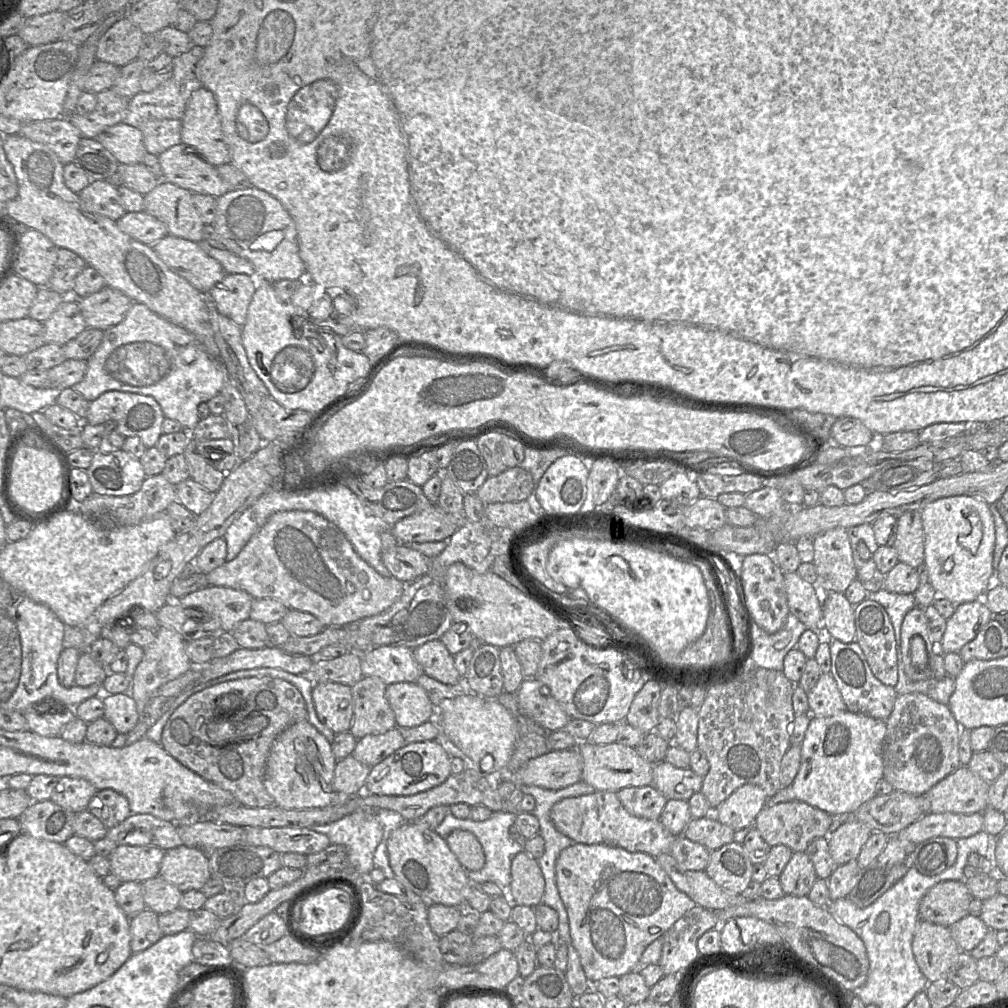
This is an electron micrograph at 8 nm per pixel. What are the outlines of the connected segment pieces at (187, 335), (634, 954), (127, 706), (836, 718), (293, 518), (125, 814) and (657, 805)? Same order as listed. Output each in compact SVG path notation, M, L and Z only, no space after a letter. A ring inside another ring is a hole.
M133 302L120 323L104 330L100 345L87 359L84 378L69 388L80 393L89 402L111 390L150 395L161 406L166 418L178 421L189 432L200 420L198 405L207 403L219 394L227 379L224 364L220 359L213 358L195 335L154 313L146 305Z
M574 843L562 850L556 861L556 884L567 911L572 945L590 983L631 972L647 946L696 905L675 886L654 856L604 844Z
M129 692L103 694L104 718L108 720L119 734L129 733L140 720L136 702Z
M845 710L828 717L813 717L801 743L801 764L791 784L795 800L803 801L835 816L850 813L876 796L876 786L883 779L883 744L886 721Z
M291 510L274 513L266 523L251 537L243 547L237 557L231 561L225 562L222 566L215 568L206 574L209 586L226 586L229 588L245 591L254 599L272 598L279 600L289 609L308 612L317 617L325 627L344 626L363 618L377 615L390 606L392 606L403 594L406 583L396 579L393 576L384 577L380 575L372 566L364 561L354 550L352 544L346 538L344 533L332 522L322 515L313 511Z
M112 789L98 790L87 810L108 829L117 826L132 814L127 798Z
M653 785L626 787L616 793L631 815L646 819L659 819L668 801Z

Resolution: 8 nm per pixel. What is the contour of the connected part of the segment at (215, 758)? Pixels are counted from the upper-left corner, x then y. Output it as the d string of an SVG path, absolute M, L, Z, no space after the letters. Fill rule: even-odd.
M269 676L248 677L216 684L201 690L184 701L166 722L161 745L164 750L202 778L230 792L235 802L247 807L270 807L273 797L264 786L267 759L274 740L289 726L307 719L304 698L290 682ZM236 693L242 699L241 708L220 715L216 700L223 694Z

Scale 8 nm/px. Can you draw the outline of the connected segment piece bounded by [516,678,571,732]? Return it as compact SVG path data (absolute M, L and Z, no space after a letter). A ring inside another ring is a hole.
M524 678L516 696L524 713L549 732L561 730L571 719L538 679Z

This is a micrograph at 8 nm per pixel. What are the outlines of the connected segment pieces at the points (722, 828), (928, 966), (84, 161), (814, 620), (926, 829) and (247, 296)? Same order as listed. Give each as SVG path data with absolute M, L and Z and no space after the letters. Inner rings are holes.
M713 814L691 819L682 833L685 838L703 845L709 851L733 842L734 834L731 827L719 822Z
M920 921L912 941L917 965L928 982L947 980L948 970L960 949L949 927Z
M81 138L73 162L91 181L105 180L121 166L115 156L95 138Z
M784 573L785 590L790 614L797 617L808 628L822 633L822 593L814 585L803 580L798 573Z
M927 813L901 830L896 836L914 844L920 844L932 837L947 837L959 840L977 834L983 830L983 827L983 813Z
M226 274L207 293L217 311L243 326L258 280L246 274Z

